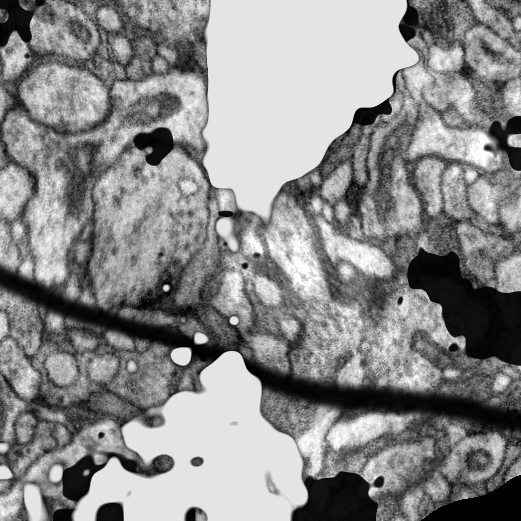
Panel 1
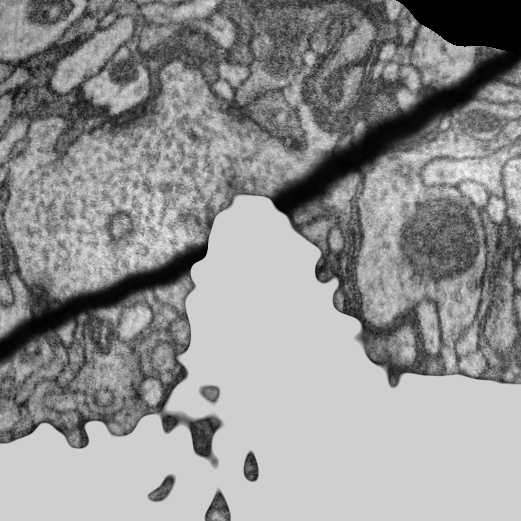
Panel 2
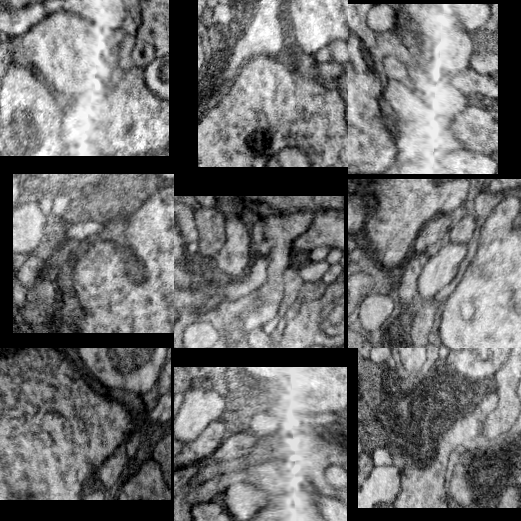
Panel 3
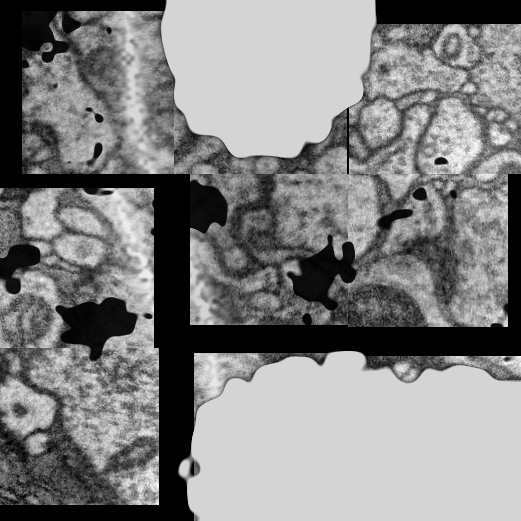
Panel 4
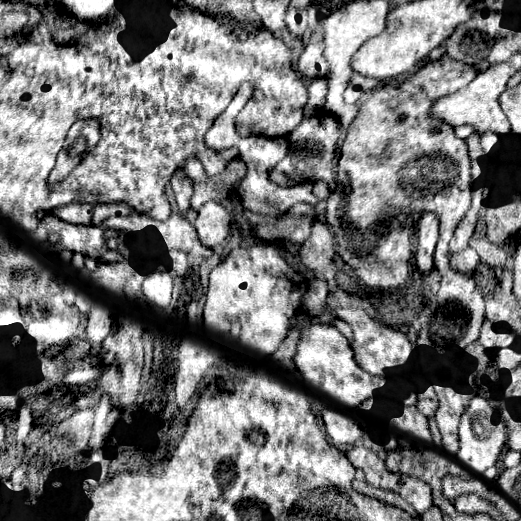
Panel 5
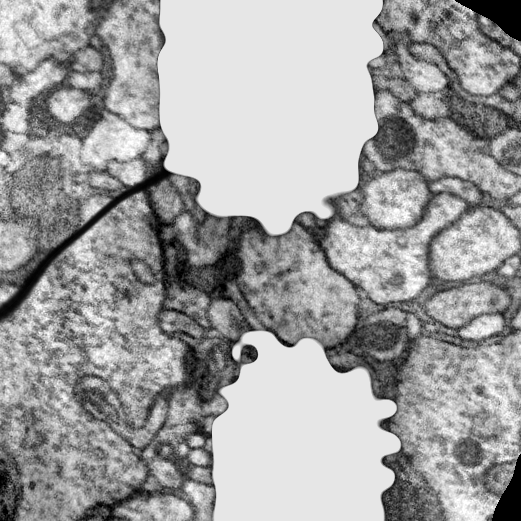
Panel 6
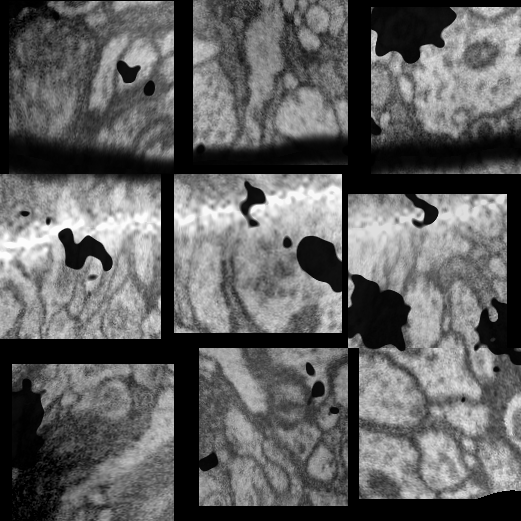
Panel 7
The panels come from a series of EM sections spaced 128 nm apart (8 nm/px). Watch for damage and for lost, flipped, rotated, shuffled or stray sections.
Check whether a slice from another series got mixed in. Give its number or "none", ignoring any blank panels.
none

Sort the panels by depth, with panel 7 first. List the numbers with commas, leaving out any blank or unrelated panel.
7, 1, 3, 4, 6, 5, 2

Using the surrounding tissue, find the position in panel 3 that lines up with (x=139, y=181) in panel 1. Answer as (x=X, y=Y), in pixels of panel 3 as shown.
(x=514, y=340)

